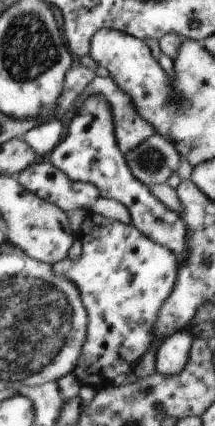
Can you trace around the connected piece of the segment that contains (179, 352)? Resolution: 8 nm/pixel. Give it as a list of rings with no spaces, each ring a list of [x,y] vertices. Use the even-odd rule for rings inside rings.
[[[190,329],[165,338],[155,354],[156,371],[166,377],[174,377],[174,375],[182,373],[190,361],[194,340],[195,337]]]

